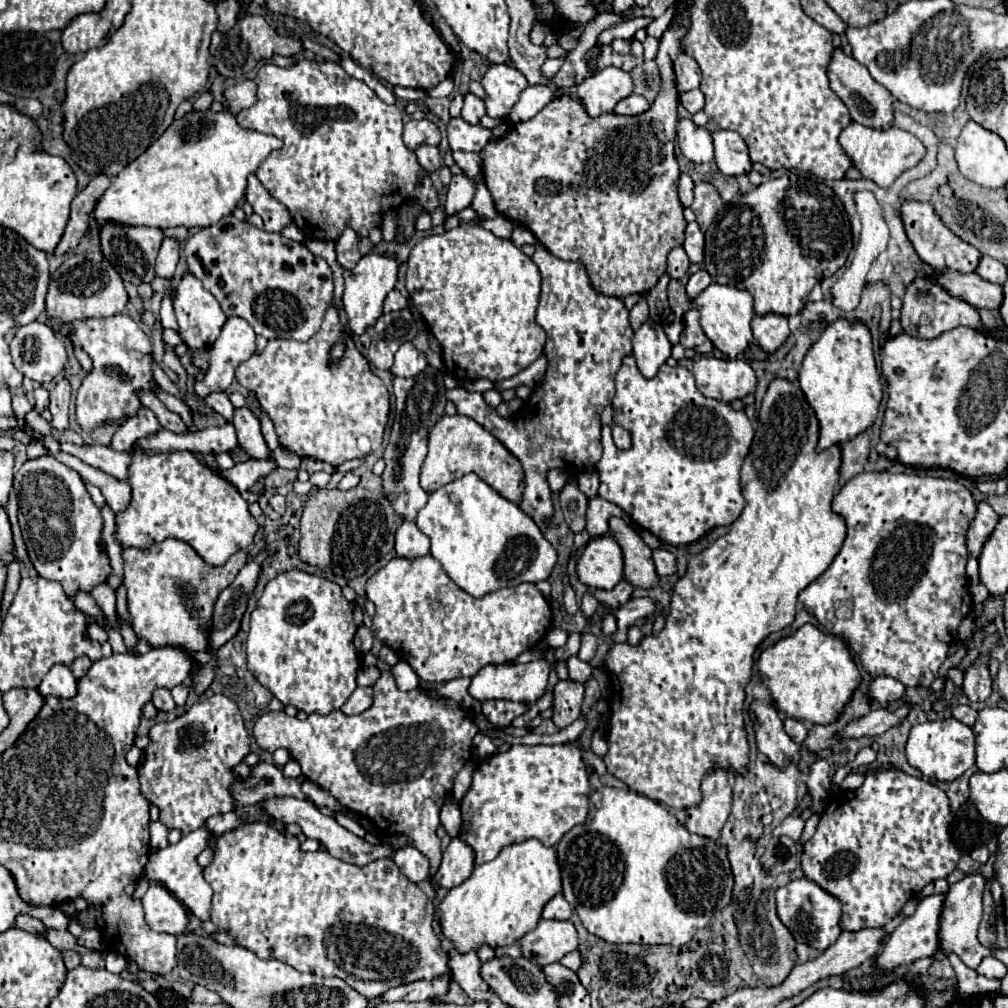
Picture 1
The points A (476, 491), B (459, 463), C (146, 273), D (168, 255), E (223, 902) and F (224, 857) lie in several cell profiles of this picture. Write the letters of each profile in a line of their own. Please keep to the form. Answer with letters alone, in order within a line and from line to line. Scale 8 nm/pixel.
A
B
C
D
E F

